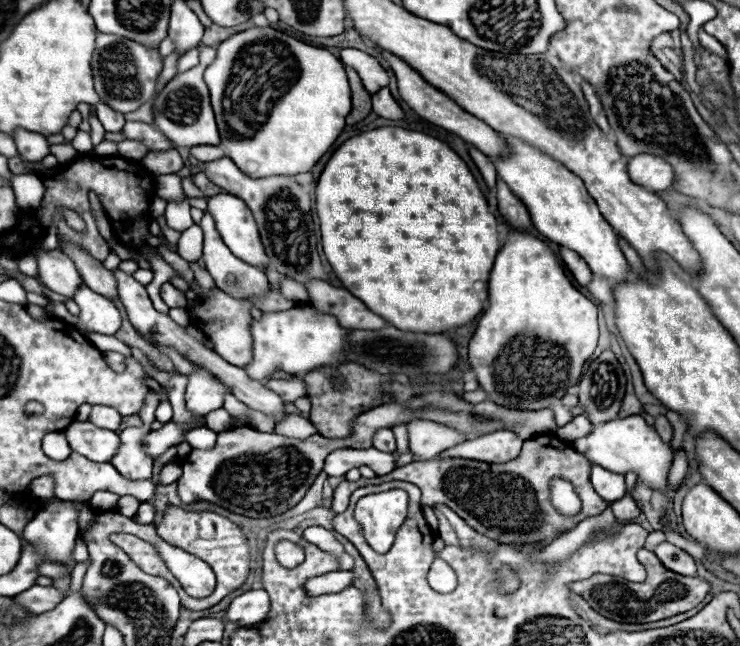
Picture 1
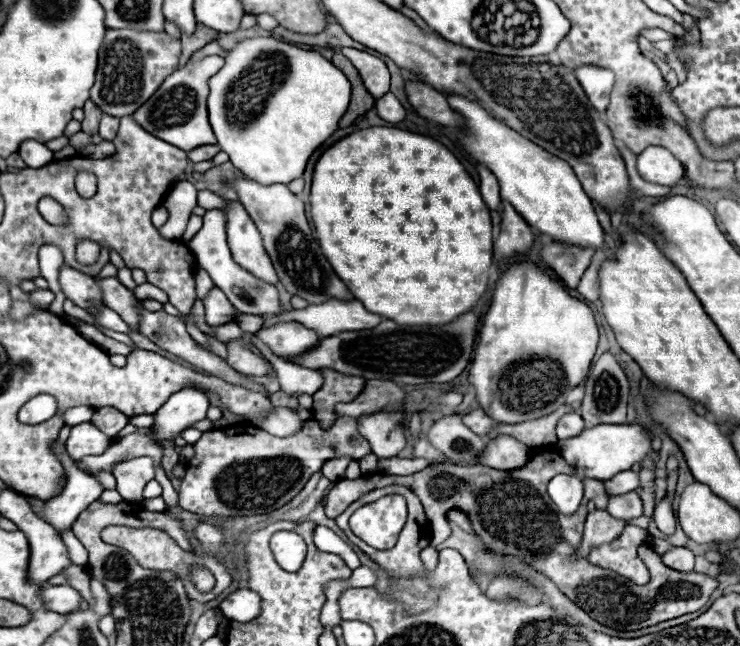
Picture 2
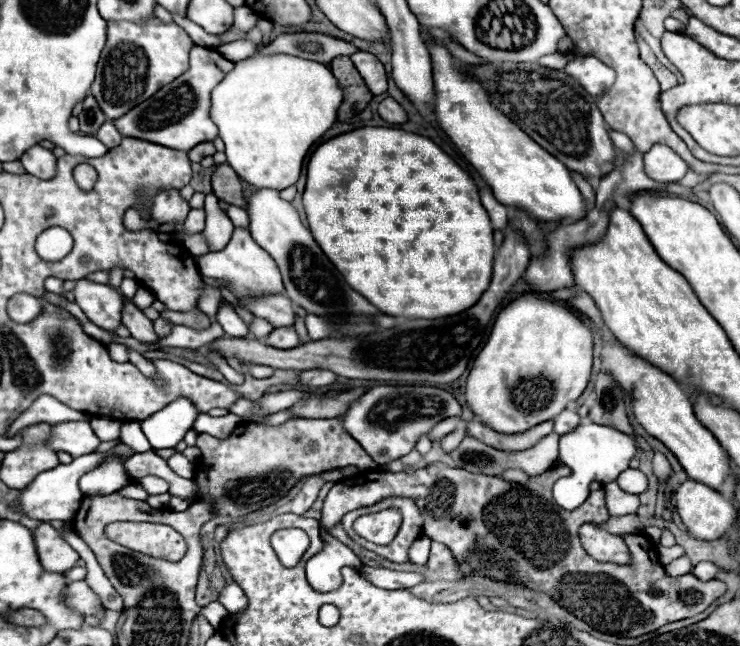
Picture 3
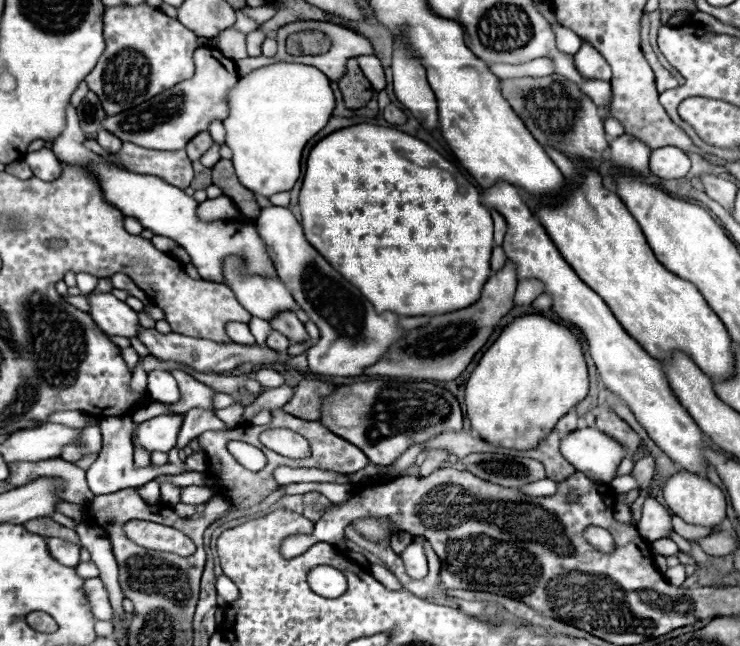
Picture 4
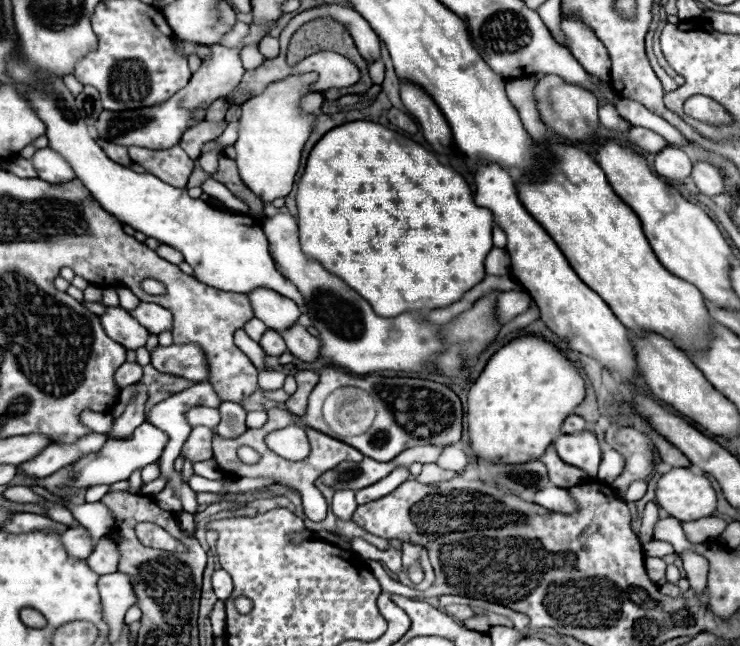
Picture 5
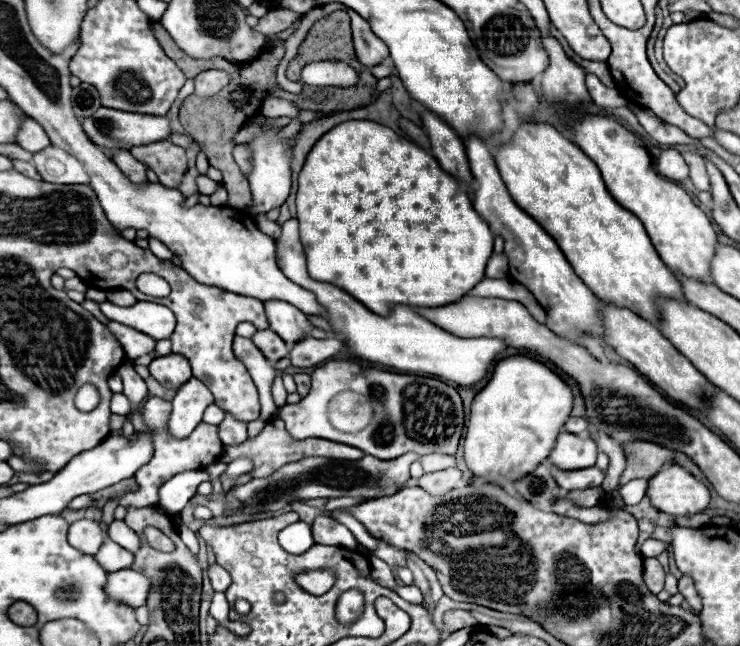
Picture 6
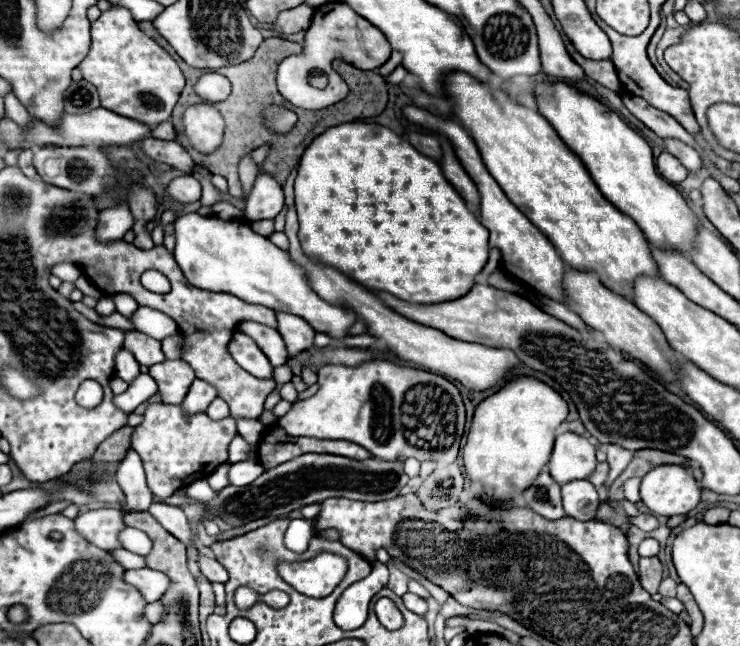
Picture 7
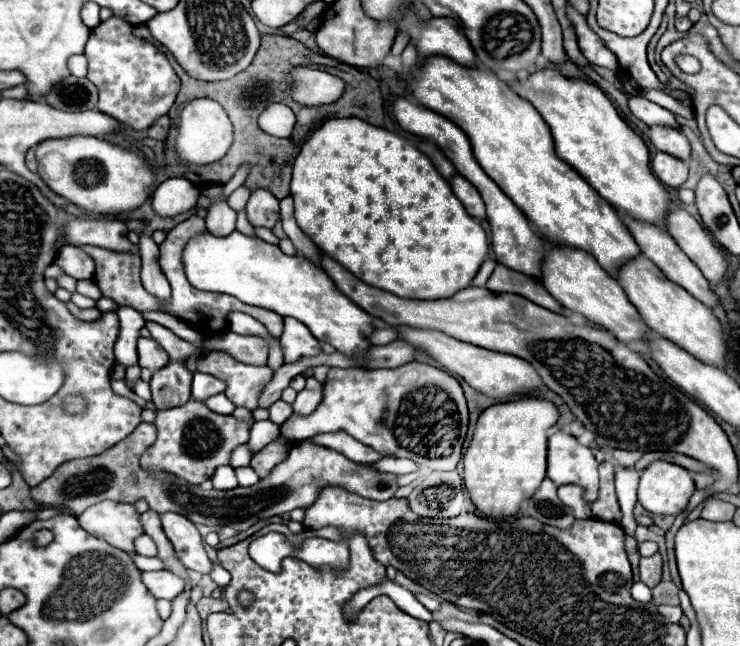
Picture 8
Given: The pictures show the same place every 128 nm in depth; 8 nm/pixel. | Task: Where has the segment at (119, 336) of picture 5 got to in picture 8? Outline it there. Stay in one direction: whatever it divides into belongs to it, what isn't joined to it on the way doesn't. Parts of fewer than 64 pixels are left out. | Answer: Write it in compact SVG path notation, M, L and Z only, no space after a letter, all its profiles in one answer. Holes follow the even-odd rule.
M140 338L138 340L138 364L142 368L148 368L152 372L164 368L170 362L168 352L152 338Z

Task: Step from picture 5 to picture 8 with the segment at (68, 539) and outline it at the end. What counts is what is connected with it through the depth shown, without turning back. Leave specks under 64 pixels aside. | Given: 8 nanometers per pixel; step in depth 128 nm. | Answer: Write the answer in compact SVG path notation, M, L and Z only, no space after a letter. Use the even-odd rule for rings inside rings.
M104 500L86 508L78 516L78 522L92 536L124 552L134 552L134 540L144 534L134 504L120 504L116 500Z

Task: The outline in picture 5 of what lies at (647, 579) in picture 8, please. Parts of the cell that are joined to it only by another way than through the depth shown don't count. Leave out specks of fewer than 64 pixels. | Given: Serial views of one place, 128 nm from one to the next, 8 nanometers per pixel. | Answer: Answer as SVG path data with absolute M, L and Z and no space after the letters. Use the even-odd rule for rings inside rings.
M646 558L646 572L656 586L662 586L666 582L666 576L664 576L666 564L662 558Z

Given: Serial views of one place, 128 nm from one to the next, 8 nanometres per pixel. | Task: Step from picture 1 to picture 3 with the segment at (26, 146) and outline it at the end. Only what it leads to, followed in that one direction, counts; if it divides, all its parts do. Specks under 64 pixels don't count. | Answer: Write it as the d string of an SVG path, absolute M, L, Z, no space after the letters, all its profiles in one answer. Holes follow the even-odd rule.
M32 146L24 152L24 156L20 158L20 162L24 164L26 172L44 180L54 178L56 174L56 156L52 154L52 150L46 150L42 146Z

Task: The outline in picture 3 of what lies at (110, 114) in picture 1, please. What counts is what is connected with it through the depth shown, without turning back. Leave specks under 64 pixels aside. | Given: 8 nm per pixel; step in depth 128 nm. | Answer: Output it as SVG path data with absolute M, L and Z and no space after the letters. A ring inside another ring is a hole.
M104 122L104 124L100 126L100 130L96 132L96 138L98 138L100 142L104 142L104 146L108 146L108 148L116 148L116 146L122 142L122 136L120 136L120 132L114 128L112 122Z

